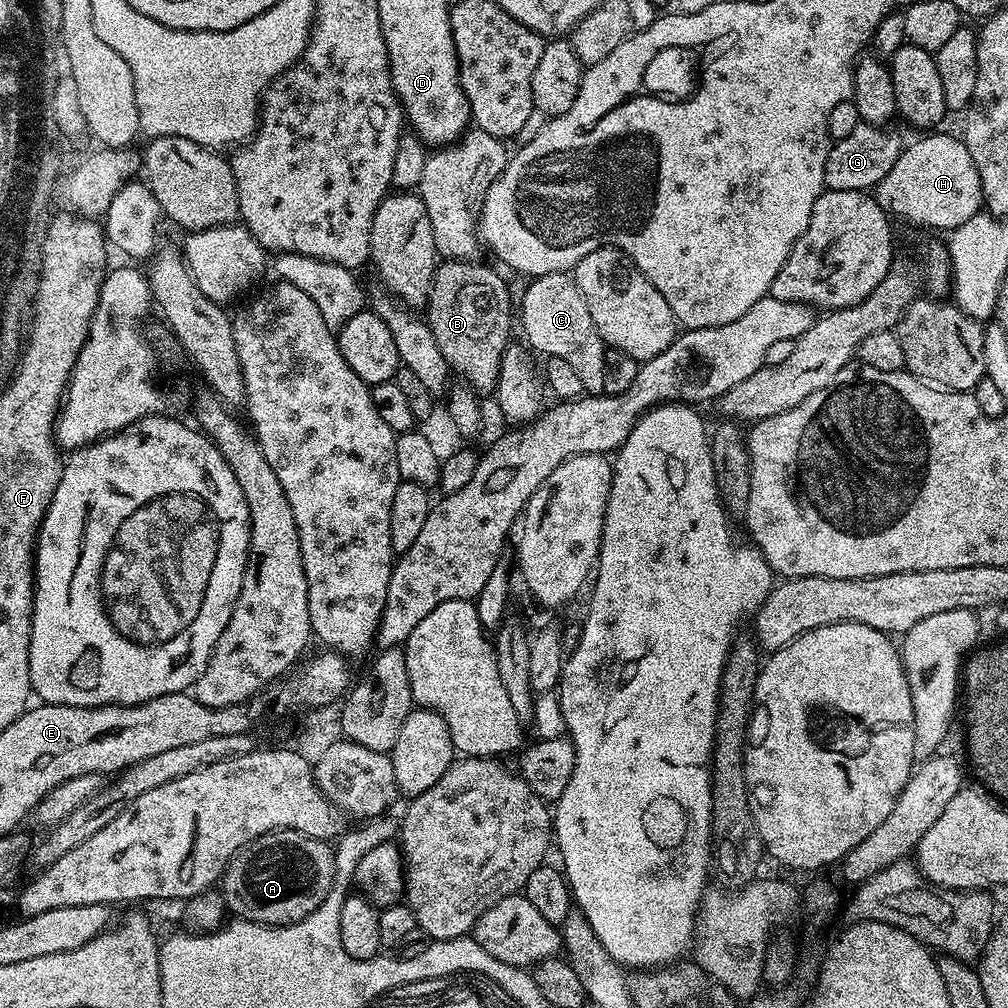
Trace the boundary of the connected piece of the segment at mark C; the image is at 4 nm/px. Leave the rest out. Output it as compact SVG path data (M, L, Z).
M551 272L529 279L527 284L524 297L518 300L518 324L524 327L527 347L533 353L541 352L544 358L565 359L580 375L596 374L596 382L585 381L584 390L587 395L601 395L605 388L606 345L594 326L594 318L590 318L586 298L582 298L575 279L568 272Z

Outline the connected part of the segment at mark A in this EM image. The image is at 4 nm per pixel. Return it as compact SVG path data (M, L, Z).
M282 828L279 832L268 832L256 840L251 840L247 846L236 853L223 874L222 899L227 911L233 917L242 920L253 920L259 924L293 924L302 918L312 916L314 910L329 899L335 882L335 851L327 840L310 838L301 832Z

